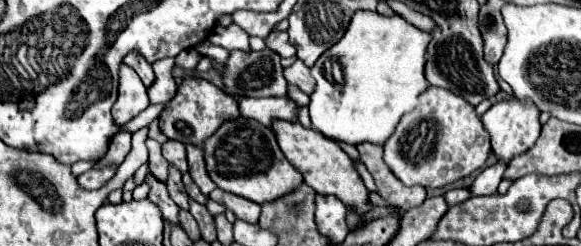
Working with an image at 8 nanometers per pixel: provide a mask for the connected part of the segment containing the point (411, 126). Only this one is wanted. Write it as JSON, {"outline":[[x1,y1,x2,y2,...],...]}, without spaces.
{"outline":[[427,87,427,91,419,95,417,107,403,115,395,133,385,141,383,151,383,161,403,185,439,189,483,167,491,145,473,105,447,89]]}

